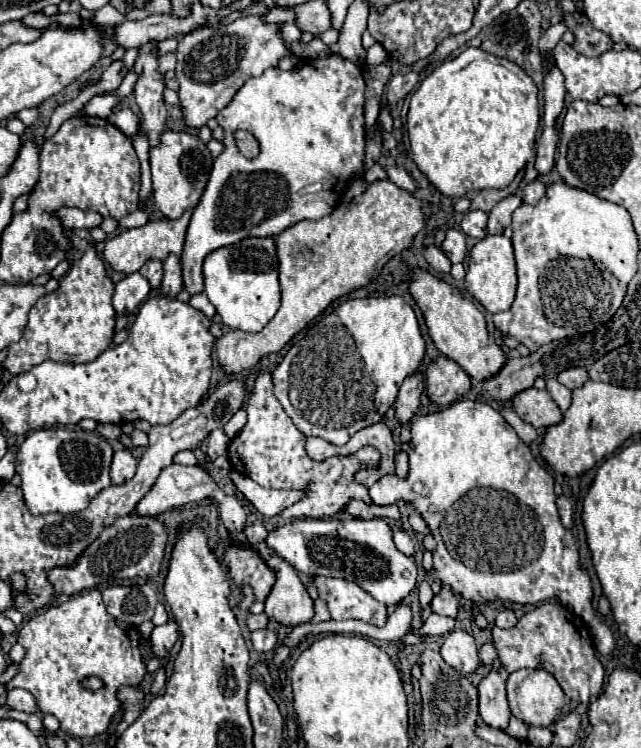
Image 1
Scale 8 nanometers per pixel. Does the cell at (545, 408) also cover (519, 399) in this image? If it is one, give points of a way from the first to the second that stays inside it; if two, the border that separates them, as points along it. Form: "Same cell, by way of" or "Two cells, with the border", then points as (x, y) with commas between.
Same cell, by way of (532, 407)

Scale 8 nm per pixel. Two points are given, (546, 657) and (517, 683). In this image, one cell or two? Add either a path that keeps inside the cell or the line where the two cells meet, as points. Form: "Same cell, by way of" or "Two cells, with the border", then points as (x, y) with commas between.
Two cells, with the border (510, 674), (513, 671), (524, 668), (545, 669), (545, 671), (548, 671), (555, 677), (561, 689), (565, 692), (568, 703)

